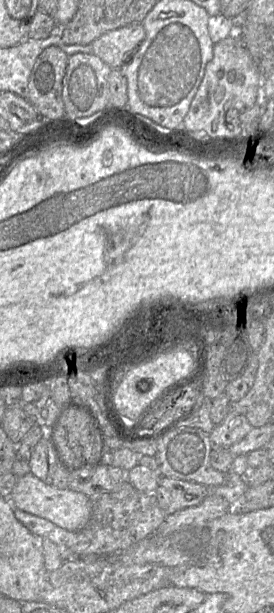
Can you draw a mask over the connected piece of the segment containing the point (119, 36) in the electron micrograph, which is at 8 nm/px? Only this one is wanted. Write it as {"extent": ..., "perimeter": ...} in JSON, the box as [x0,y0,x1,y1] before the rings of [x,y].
{"extent":[91,22,144,68],"perimeter":[[[132,22],[95,39],[91,43],[93,54],[112,68],[120,68],[136,52],[144,38],[143,23]]]}

